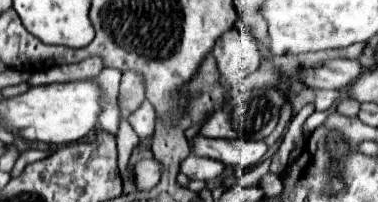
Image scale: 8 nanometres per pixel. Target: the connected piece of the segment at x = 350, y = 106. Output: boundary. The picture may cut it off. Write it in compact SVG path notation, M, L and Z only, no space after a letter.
M345 100L337 106L337 112L341 116L347 116L347 118L355 118L357 112L359 112L359 102L357 100Z

